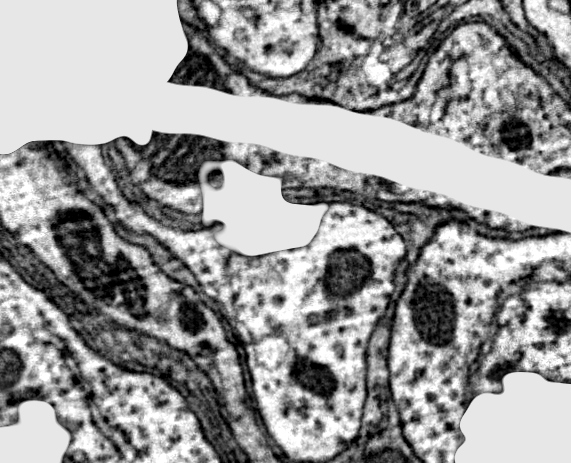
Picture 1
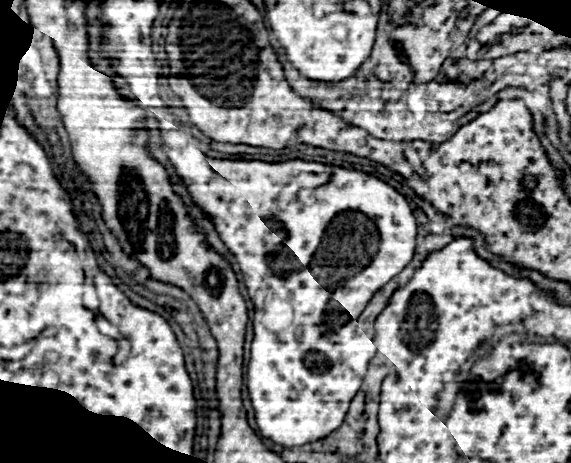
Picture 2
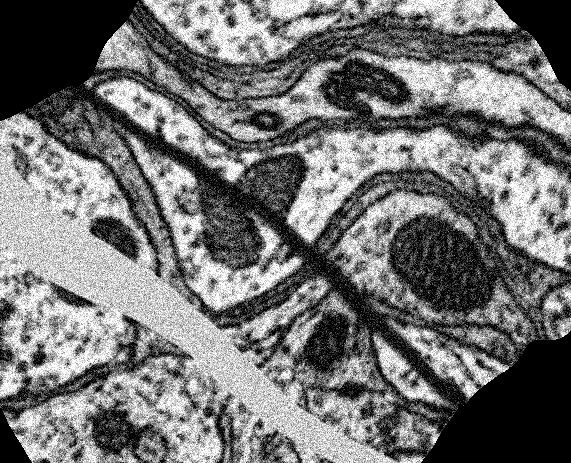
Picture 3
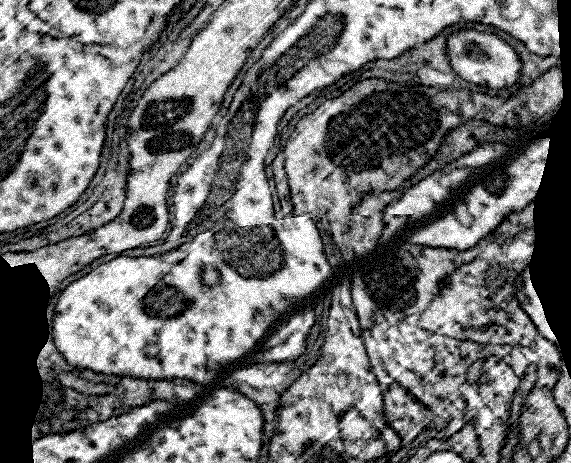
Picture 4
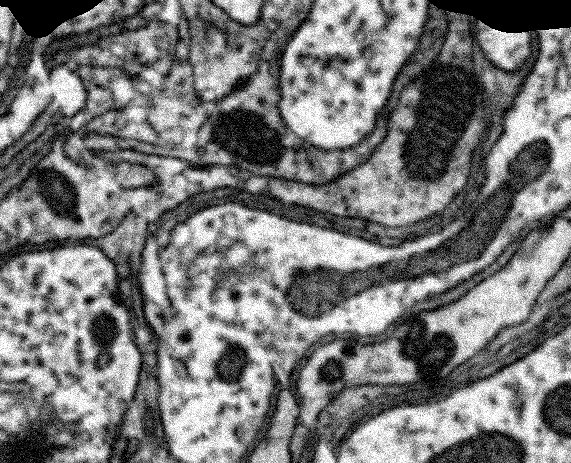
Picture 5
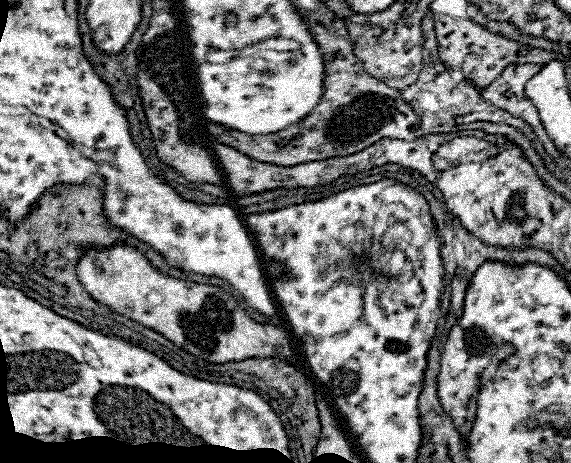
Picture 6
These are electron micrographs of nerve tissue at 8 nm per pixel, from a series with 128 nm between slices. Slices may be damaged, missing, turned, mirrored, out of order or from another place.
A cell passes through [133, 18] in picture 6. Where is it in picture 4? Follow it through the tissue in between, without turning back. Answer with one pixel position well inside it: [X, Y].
[480, 59]

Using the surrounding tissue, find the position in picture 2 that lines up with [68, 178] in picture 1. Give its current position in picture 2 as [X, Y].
[120, 53]

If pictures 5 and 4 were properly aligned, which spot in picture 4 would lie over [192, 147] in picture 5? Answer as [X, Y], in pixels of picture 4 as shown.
[372, 331]

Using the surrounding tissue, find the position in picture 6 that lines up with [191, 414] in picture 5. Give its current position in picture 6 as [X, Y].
[376, 421]

